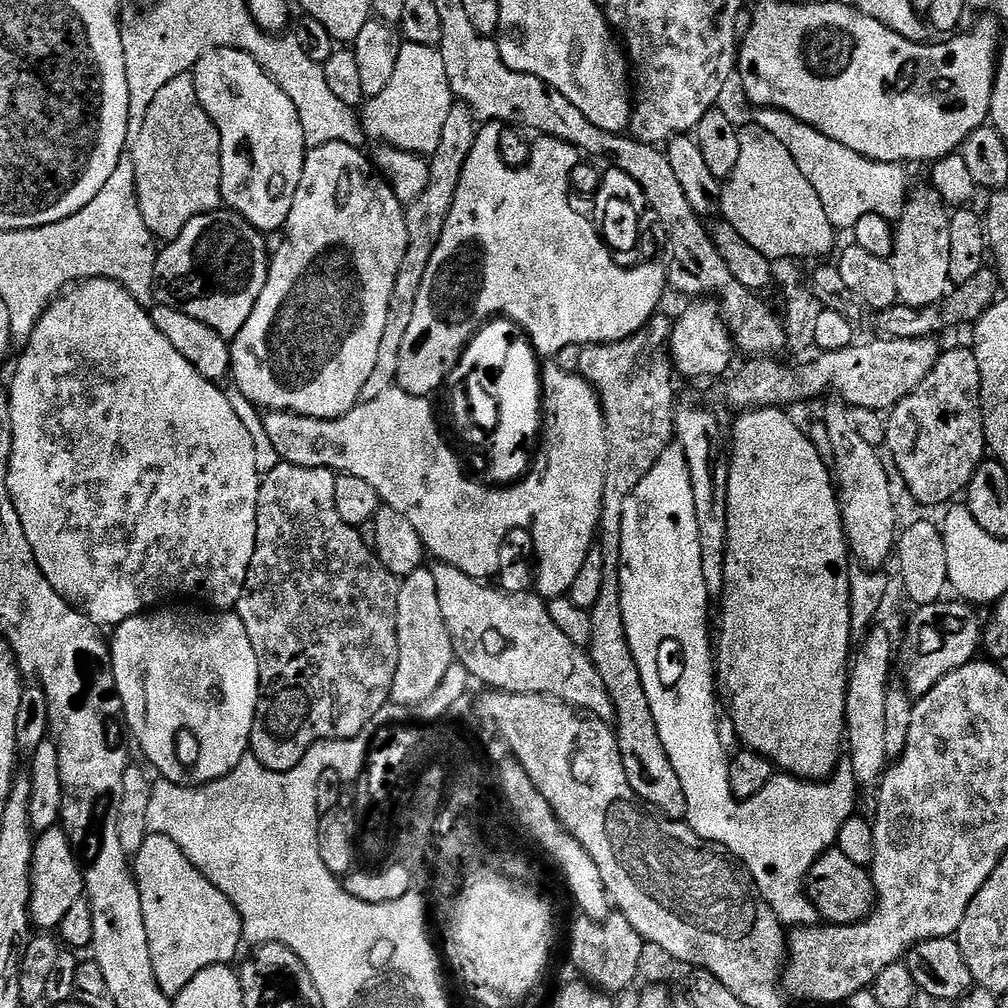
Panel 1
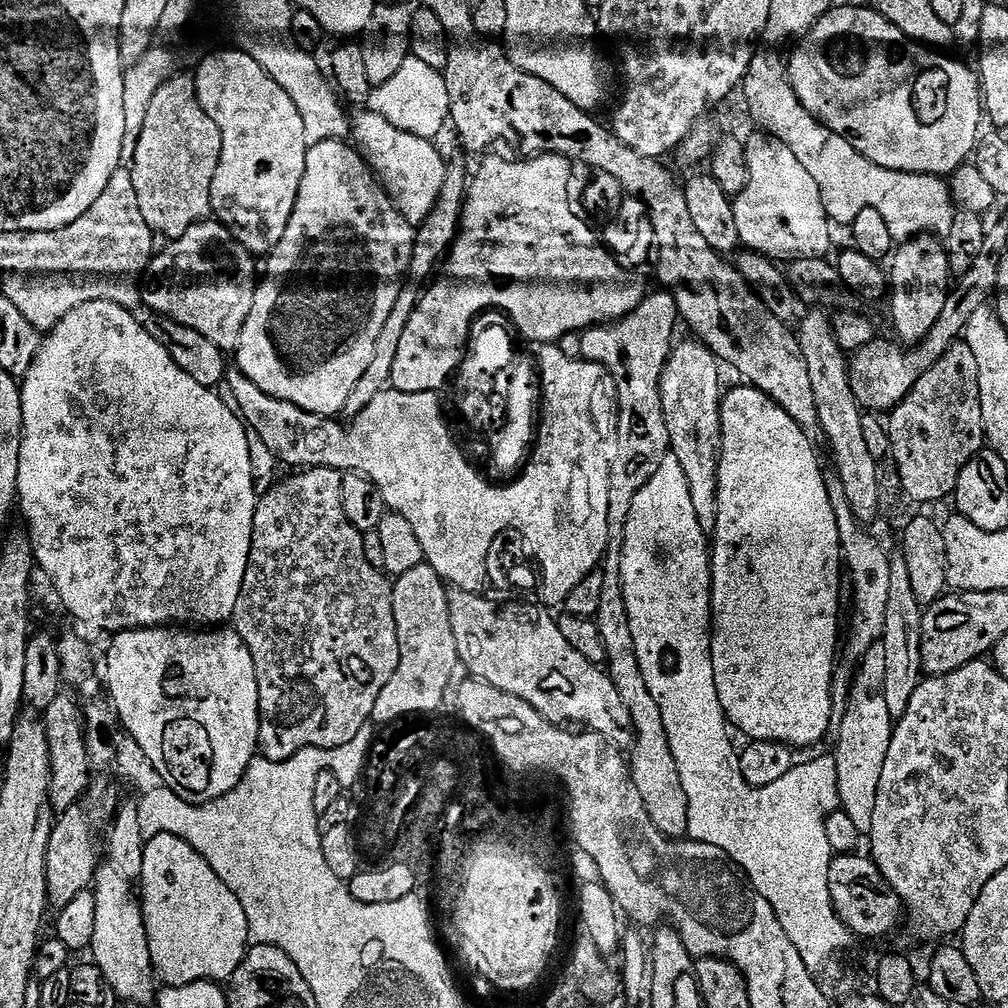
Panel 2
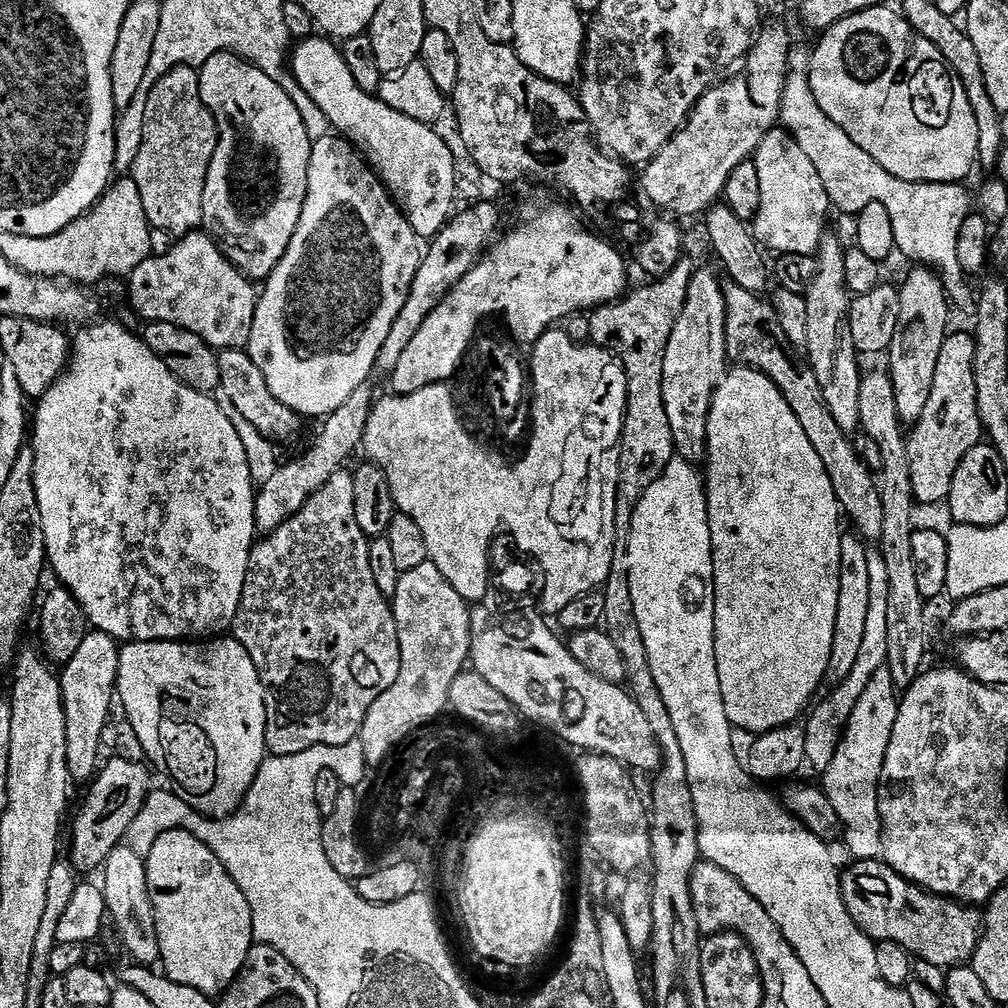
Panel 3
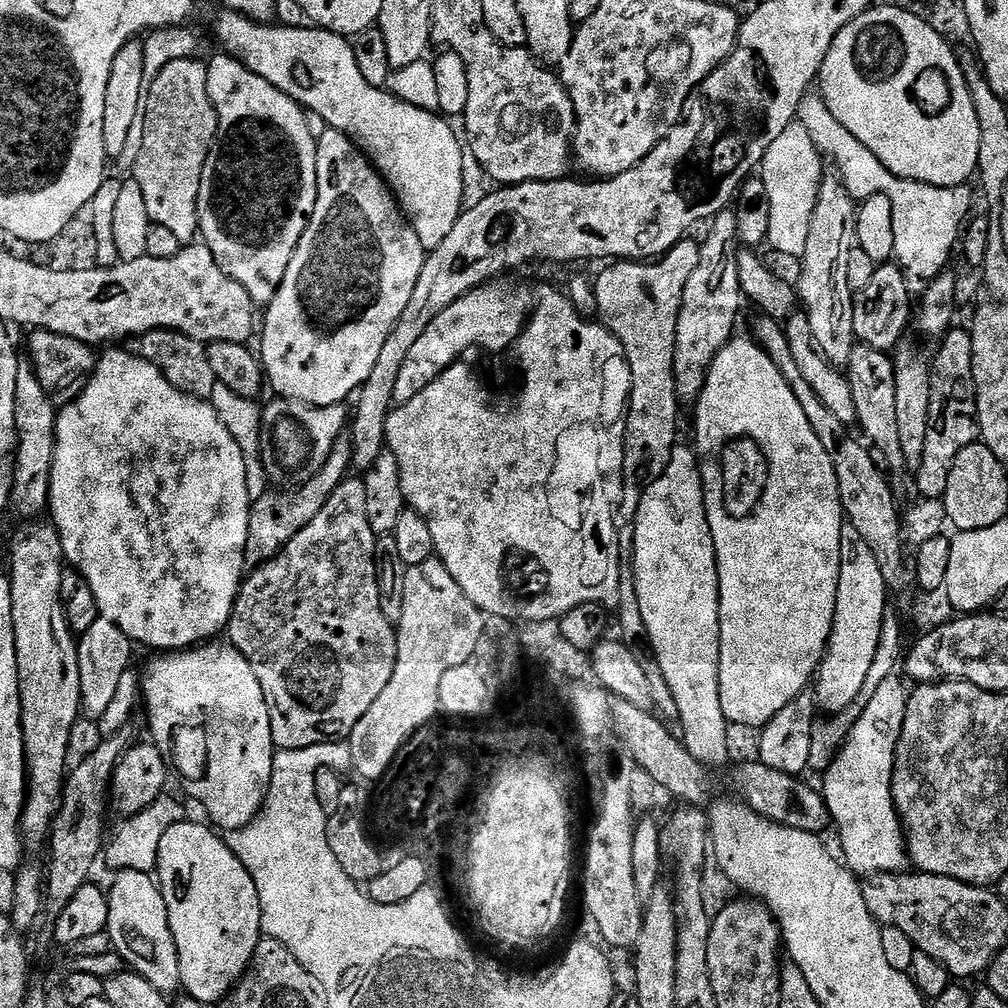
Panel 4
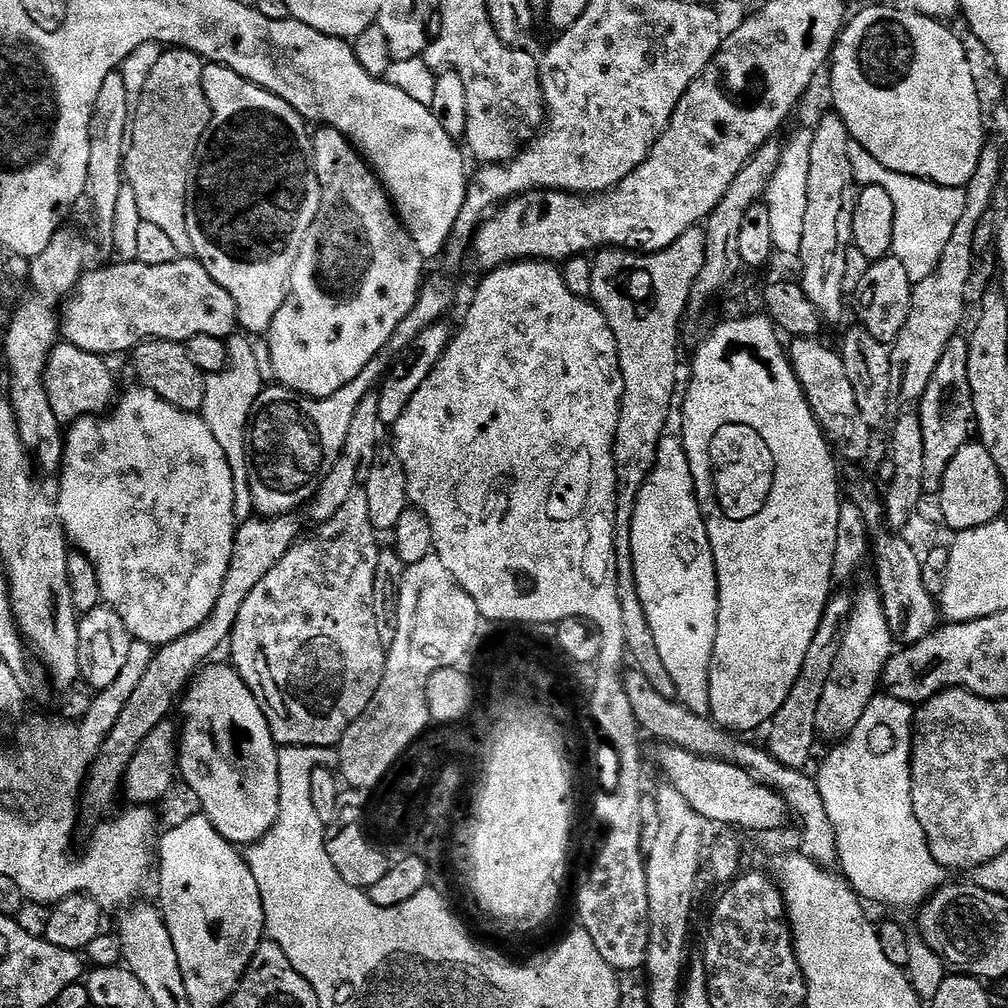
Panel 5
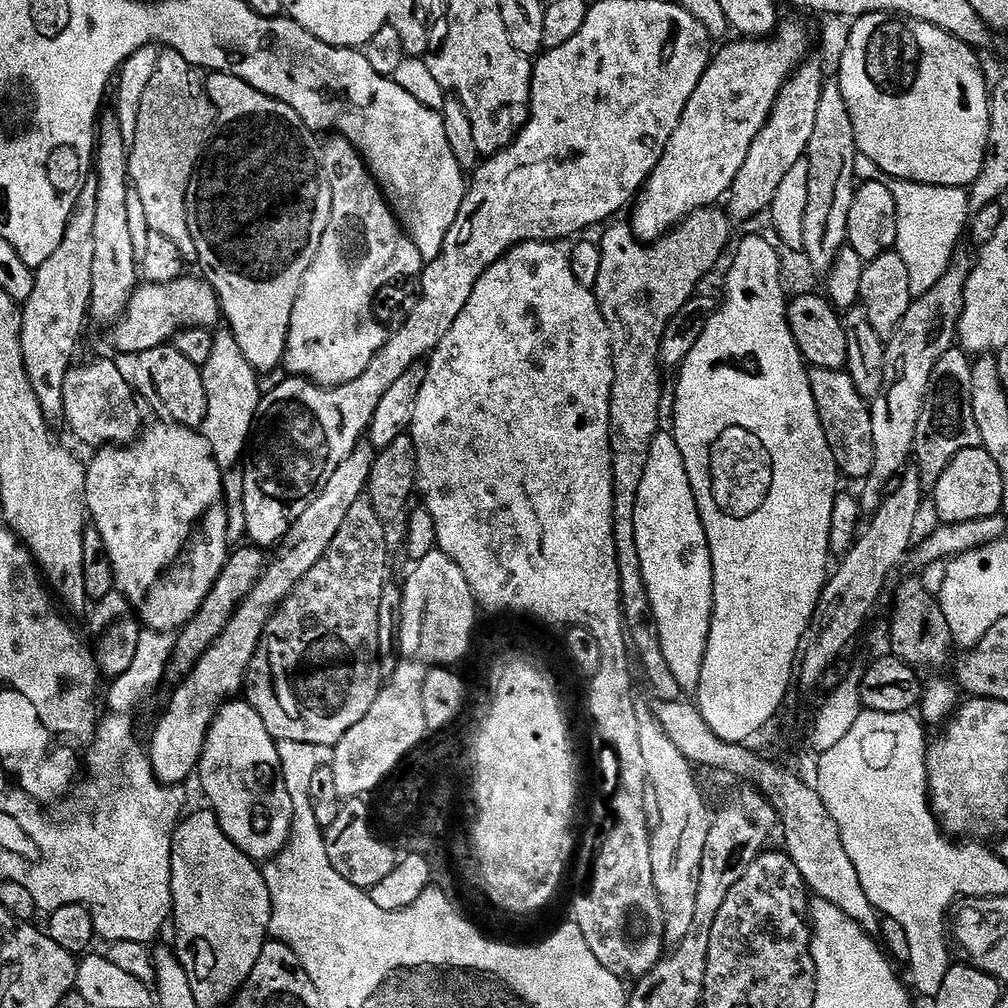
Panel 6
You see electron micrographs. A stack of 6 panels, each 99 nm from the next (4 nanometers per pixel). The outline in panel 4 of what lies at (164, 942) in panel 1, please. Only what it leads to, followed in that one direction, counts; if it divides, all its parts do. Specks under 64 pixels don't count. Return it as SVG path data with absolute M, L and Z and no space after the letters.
M188 823L170 826L162 834L154 857L154 872L168 911L170 934L174 938L178 954L183 991L203 1006L216 1006L231 993L240 975L248 969L250 958L262 939L262 914L254 878L250 878L250 874L229 850L227 843L223 839L219 840L215 836L217 833L207 823Z

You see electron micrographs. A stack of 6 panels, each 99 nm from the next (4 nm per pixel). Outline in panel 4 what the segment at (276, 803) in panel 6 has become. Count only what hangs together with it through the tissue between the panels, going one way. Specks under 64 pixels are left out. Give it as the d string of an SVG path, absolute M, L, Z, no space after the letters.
M205 642L191 650L157 655L160 657L149 662L144 676L142 672L142 704L148 707L151 743L160 752L170 754L175 775L177 772L184 783L185 794L208 811L207 819L217 829L225 828L225 833L231 834L245 828L264 805L272 777L274 745L262 686L250 662L231 643L220 643Z

